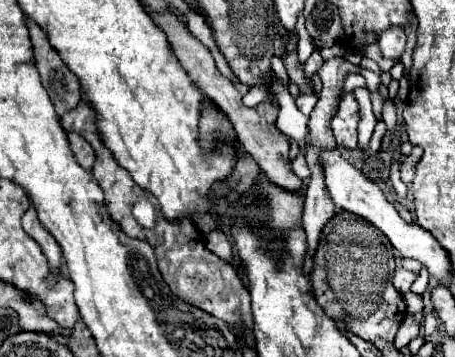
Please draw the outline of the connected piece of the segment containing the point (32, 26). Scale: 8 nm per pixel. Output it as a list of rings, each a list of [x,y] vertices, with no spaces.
[[[27,19],[29,33],[31,33],[31,43],[33,43],[33,53],[35,53],[35,65],[41,75],[43,87],[47,89],[57,115],[65,115],[67,111],[75,109],[81,101],[81,85],[79,79],[63,65],[59,59],[57,51],[47,41],[45,31],[31,19]]]

